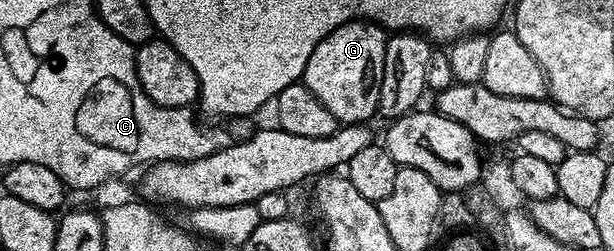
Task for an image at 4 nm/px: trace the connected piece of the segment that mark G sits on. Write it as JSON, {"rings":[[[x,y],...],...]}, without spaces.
{"rings":[[[353,20],[347,22],[345,26],[340,26],[330,36],[326,36],[314,48],[310,60],[304,69],[303,83],[330,112],[334,112],[337,123],[340,124],[364,124],[368,118],[377,117],[380,109],[378,92],[382,84],[382,64],[384,63],[384,53],[386,52],[386,31],[383,26],[367,20]]]}

